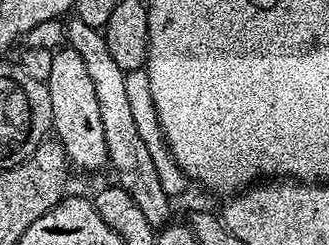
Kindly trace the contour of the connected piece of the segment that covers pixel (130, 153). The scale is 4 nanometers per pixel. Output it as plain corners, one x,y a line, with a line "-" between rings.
73,16
65,22
65,40
68,49
79,52
83,64
87,67
87,73
91,76
91,84
95,87
95,101
99,103
99,117
103,120
103,140
107,140
107,152
109,153
108,165
113,166
113,174
116,185
122,186
127,192
131,192
131,200
139,204
143,216
154,228
161,228
170,221
169,202
171,196
163,192
163,184
159,184
159,176
155,172
155,164
143,139
139,137
139,131
131,113
127,97
127,71
115,64
111,52
107,52
107,40
104,33
98,27
91,24
83,24

